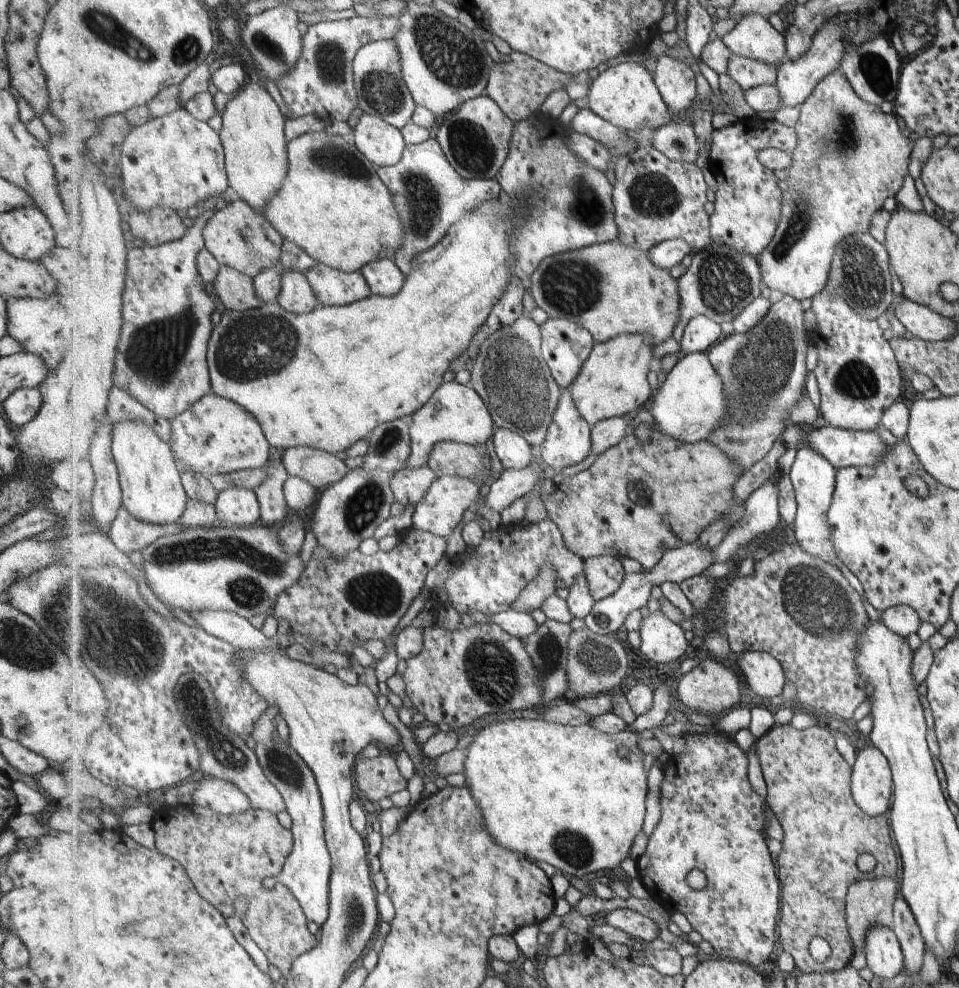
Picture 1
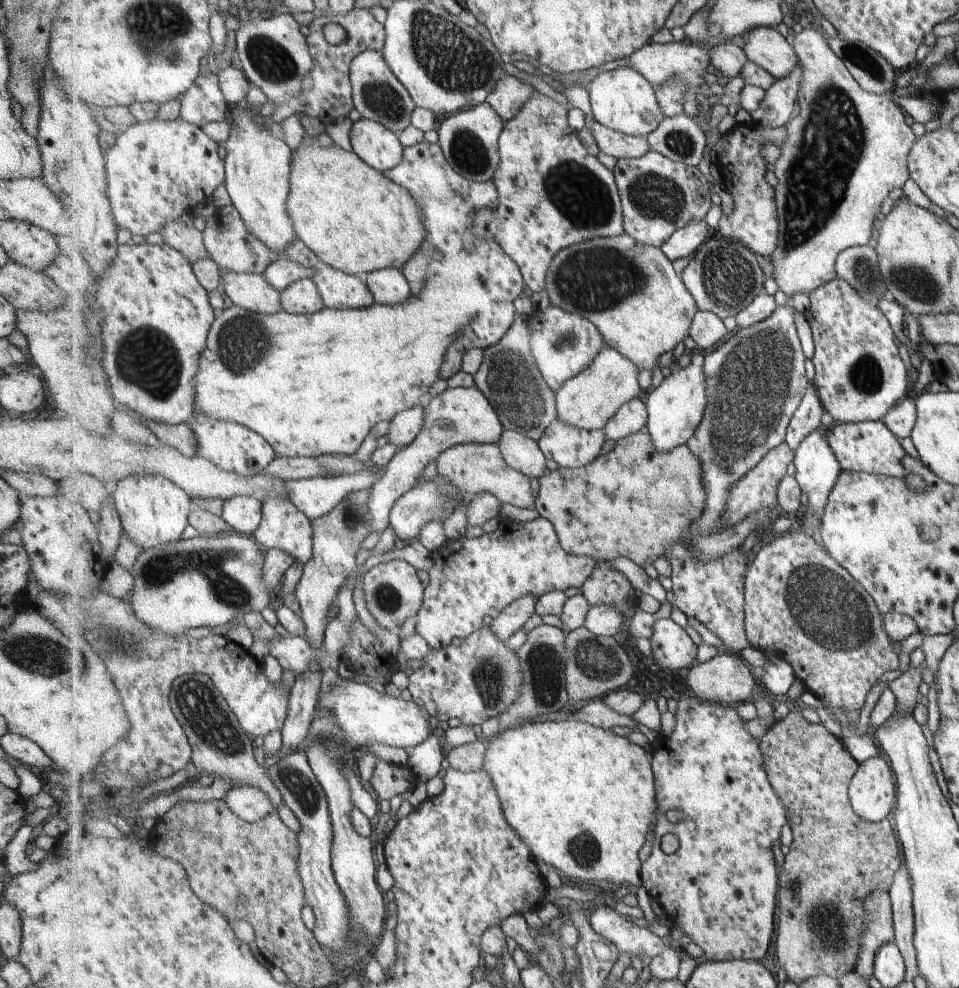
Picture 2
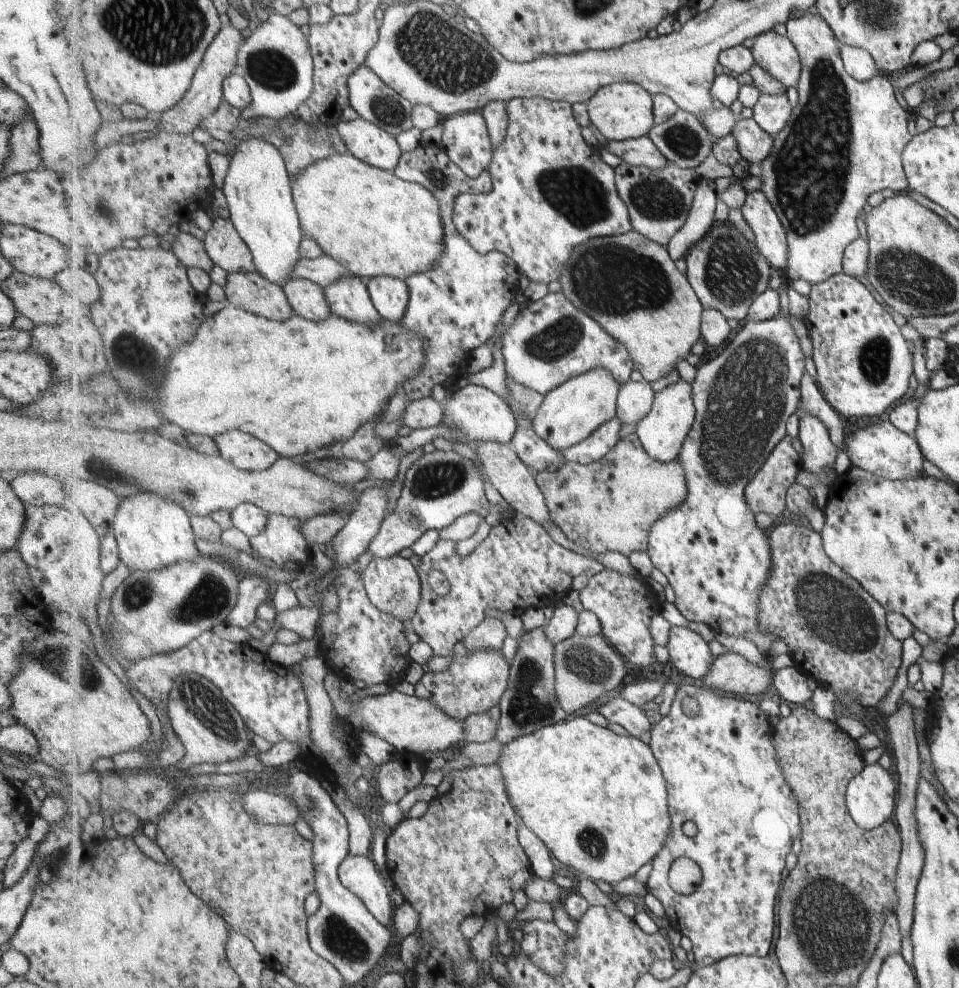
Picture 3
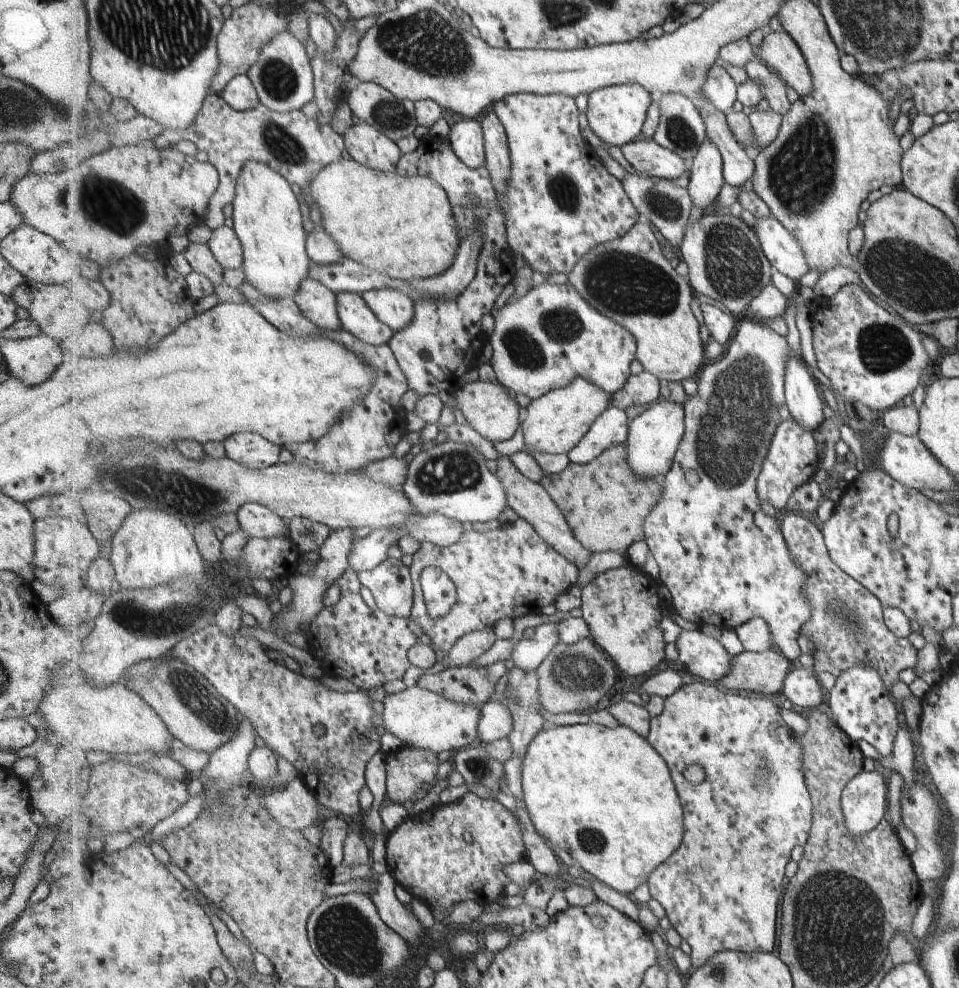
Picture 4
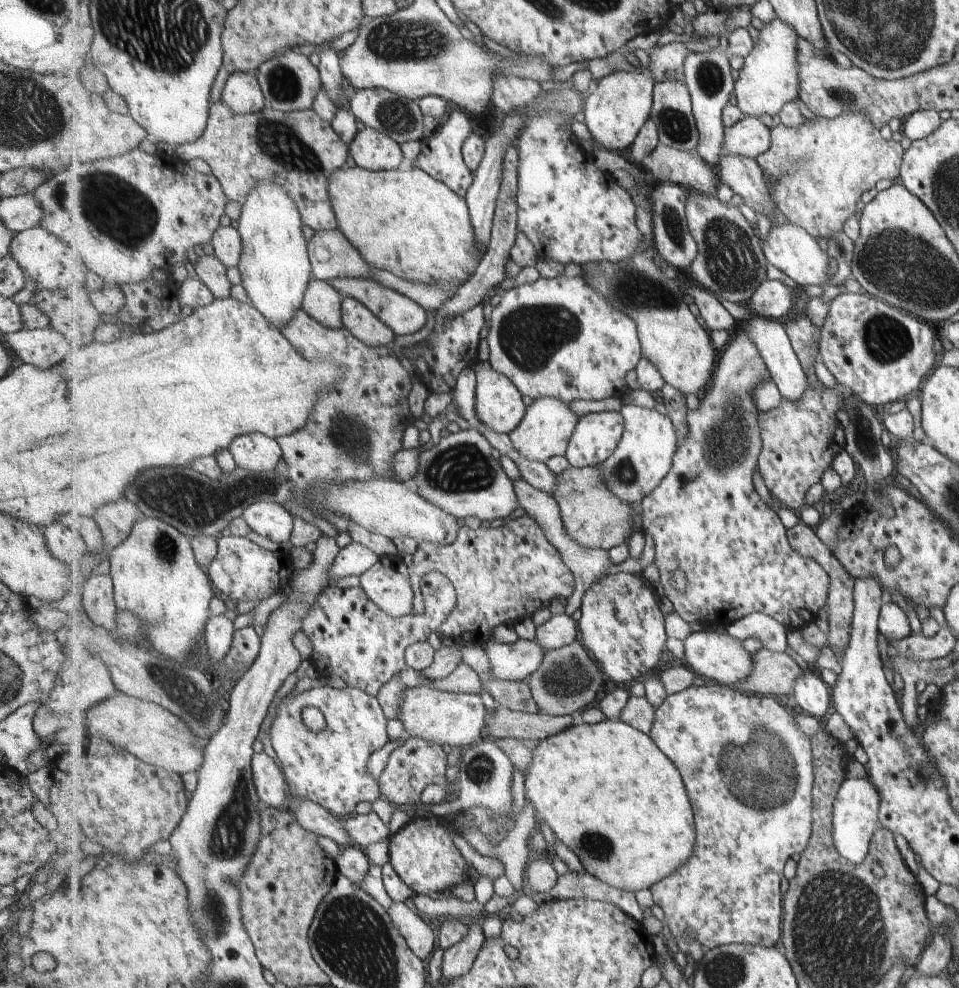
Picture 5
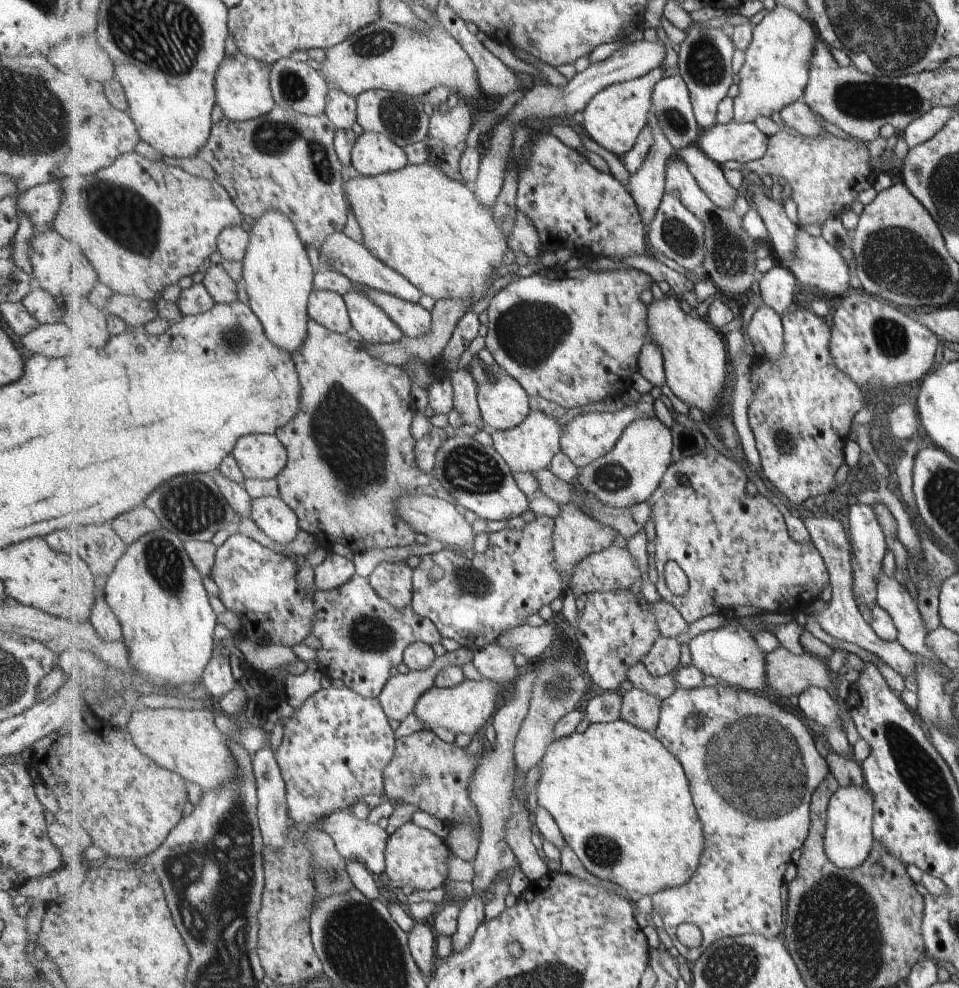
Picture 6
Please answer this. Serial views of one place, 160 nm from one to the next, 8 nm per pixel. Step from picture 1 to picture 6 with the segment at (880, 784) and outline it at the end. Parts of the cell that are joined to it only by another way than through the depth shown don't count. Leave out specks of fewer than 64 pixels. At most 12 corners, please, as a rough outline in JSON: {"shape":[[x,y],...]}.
{"shape":[[866,786],[840,787],[828,808],[825,848],[841,869],[874,847],[876,808]]}

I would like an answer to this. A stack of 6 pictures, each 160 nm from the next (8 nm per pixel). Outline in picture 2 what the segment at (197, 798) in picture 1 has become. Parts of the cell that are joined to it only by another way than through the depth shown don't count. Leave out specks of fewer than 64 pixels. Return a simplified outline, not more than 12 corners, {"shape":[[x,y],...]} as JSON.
{"shape":[[233,786],[223,800],[237,816],[259,822],[276,807],[261,789]]}

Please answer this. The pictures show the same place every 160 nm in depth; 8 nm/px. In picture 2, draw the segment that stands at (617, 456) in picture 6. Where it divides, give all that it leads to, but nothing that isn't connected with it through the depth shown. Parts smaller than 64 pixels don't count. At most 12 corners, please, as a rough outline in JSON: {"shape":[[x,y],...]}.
{"shape":[[705,357],[644,398],[658,451],[688,443],[709,404]]}

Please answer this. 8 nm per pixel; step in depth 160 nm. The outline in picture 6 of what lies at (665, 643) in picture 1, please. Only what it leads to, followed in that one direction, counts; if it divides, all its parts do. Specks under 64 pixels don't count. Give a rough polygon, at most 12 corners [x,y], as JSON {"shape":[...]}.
{"shape":[[730,618],[688,644],[692,664],[766,692],[767,655]]}

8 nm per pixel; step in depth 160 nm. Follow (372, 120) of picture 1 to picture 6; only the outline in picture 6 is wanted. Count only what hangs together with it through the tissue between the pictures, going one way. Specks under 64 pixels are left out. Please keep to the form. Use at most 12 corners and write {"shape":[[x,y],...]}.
{"shape":[[373,131],[358,136],[352,165],[362,175],[409,165],[392,138]]}

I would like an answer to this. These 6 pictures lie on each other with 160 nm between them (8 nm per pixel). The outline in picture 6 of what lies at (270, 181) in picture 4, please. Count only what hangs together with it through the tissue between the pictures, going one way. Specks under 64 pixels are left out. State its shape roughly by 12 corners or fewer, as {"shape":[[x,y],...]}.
{"shape":[[255,216],[243,263],[249,306],[294,357],[314,268],[296,223]]}

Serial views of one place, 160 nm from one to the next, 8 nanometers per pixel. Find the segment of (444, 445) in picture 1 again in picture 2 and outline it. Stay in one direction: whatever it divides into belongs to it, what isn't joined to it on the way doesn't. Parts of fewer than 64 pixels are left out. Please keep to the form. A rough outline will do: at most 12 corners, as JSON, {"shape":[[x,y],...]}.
{"shape":[[498,443],[454,446],[437,474],[463,491],[535,507],[529,477]]}

